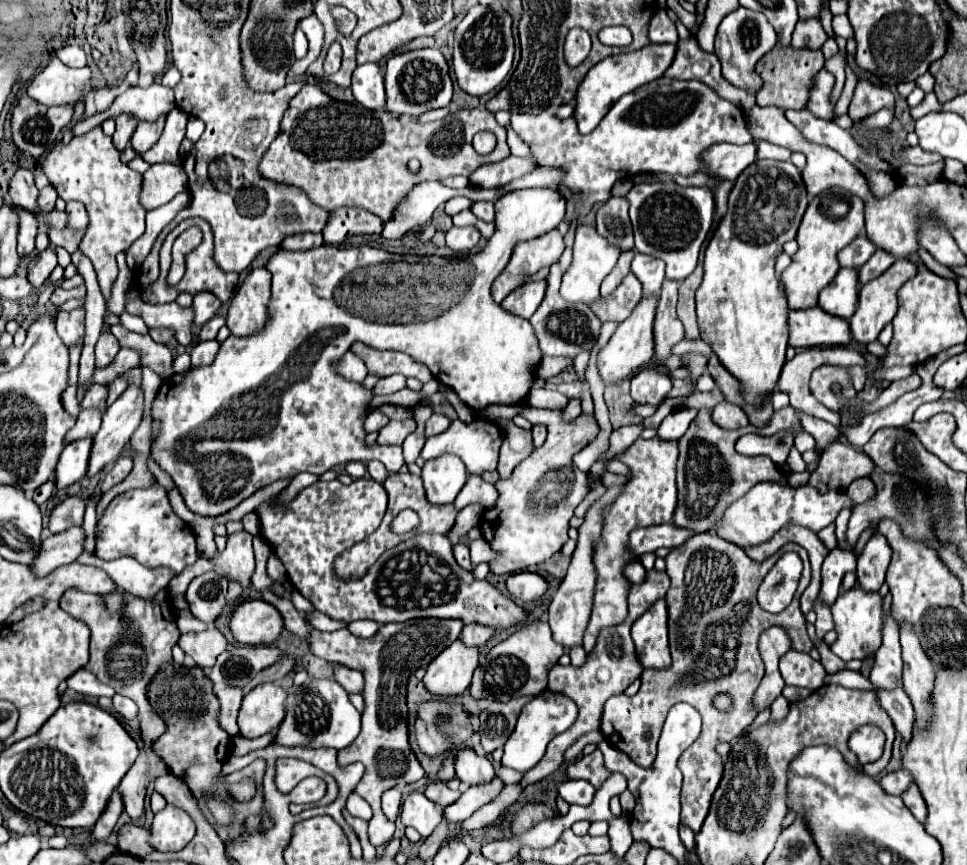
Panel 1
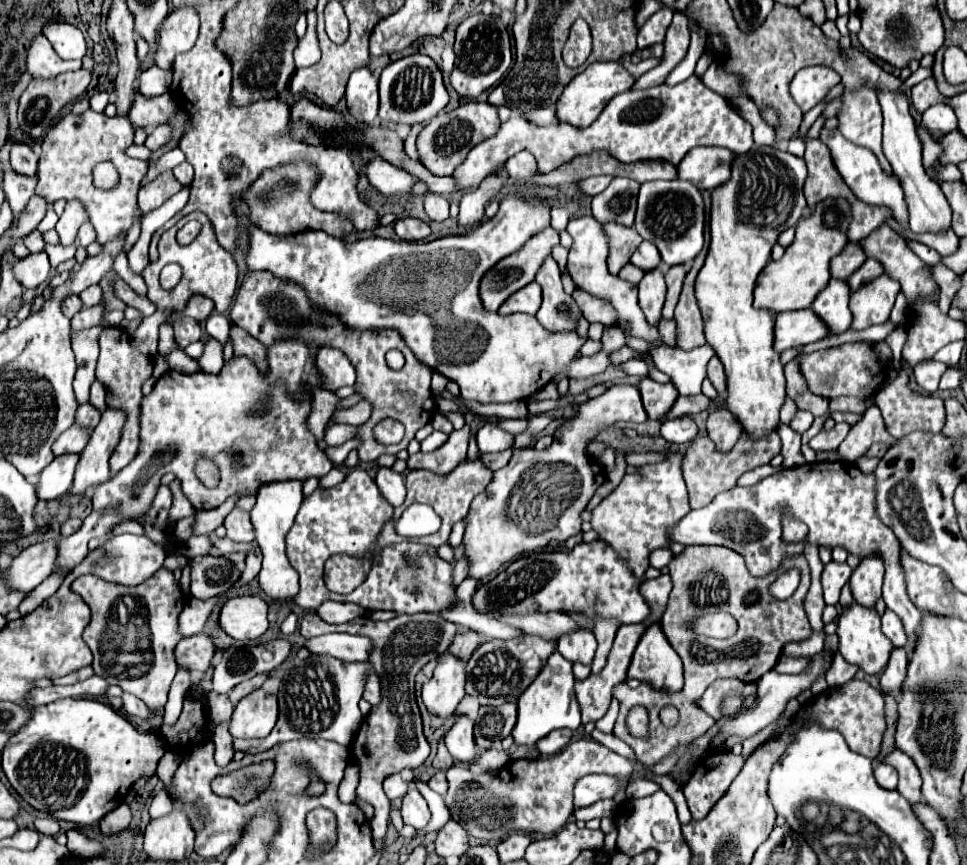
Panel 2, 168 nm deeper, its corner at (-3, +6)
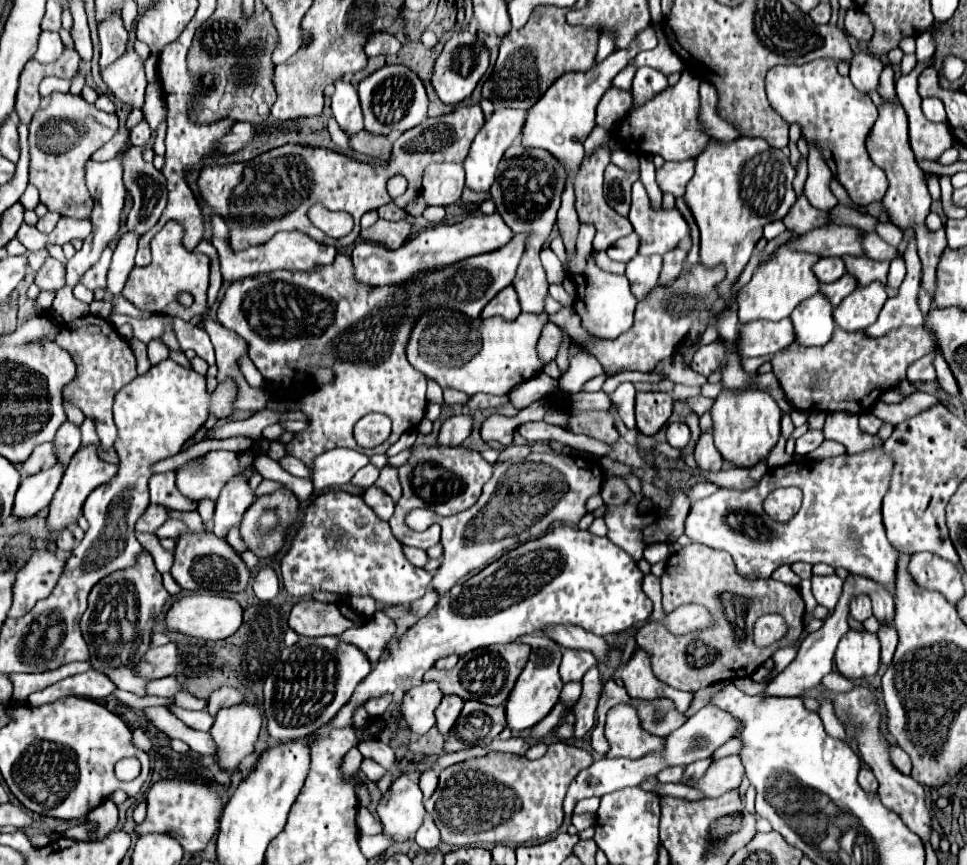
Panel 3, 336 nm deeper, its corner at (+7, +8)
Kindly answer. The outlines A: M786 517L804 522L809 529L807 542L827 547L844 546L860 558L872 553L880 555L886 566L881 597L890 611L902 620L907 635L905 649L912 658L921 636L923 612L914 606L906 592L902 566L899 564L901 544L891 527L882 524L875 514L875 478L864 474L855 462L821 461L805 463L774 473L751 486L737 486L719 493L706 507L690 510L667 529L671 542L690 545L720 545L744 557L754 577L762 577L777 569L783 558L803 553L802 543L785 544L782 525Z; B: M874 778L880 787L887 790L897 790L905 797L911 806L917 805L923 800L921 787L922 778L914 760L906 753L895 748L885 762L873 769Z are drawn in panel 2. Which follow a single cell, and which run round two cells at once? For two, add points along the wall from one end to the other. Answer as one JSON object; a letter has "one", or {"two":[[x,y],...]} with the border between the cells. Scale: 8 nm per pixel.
{"A":"one","B":{"two":[[884,762],[889,763],[897,771],[897,789]]}}

